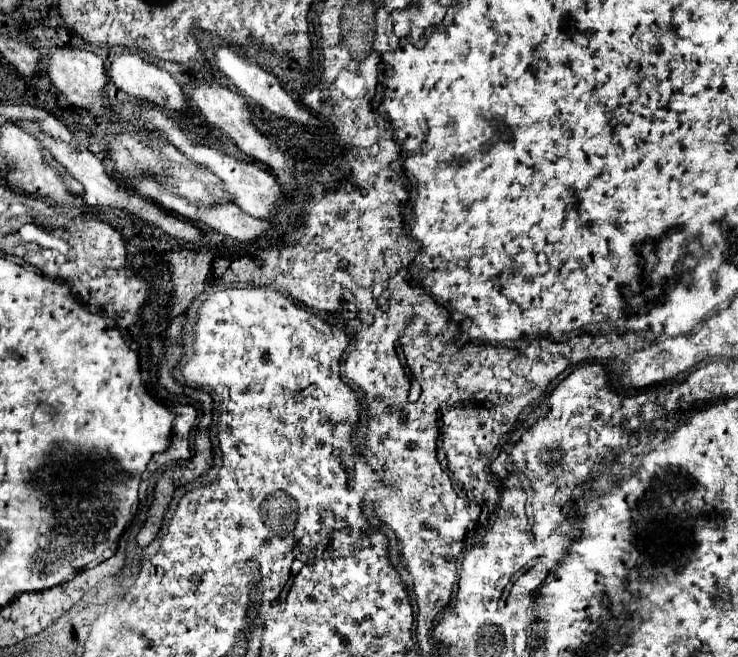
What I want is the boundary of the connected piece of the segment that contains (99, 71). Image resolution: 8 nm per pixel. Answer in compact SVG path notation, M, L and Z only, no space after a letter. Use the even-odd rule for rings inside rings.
M67 44L67 46L57 46L57 48L53 48L45 64L47 64L47 66L45 66L47 76L49 76L51 82L67 96L67 100L69 100L71 104L89 108L89 110L93 110L95 114L101 114L101 116L111 118L109 112L105 112L105 108L103 108L105 102L103 102L103 96L101 96L103 90L105 90L105 84L107 84L109 80L107 80L107 74L105 74L105 62L103 62L97 54L93 54L93 52L85 50L85 48L77 48L77 46Z

